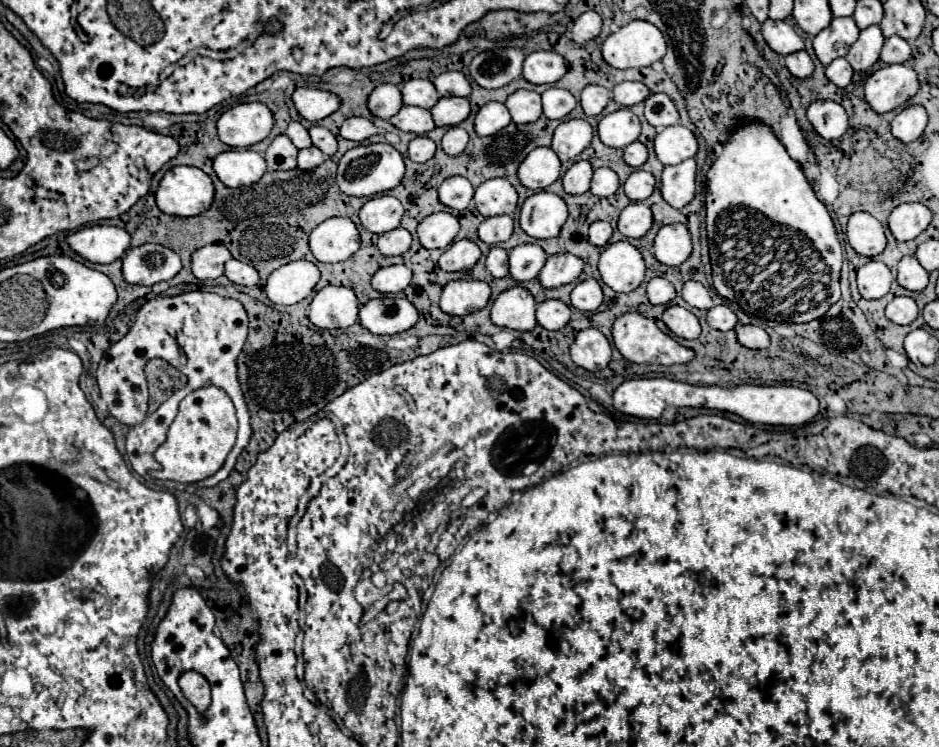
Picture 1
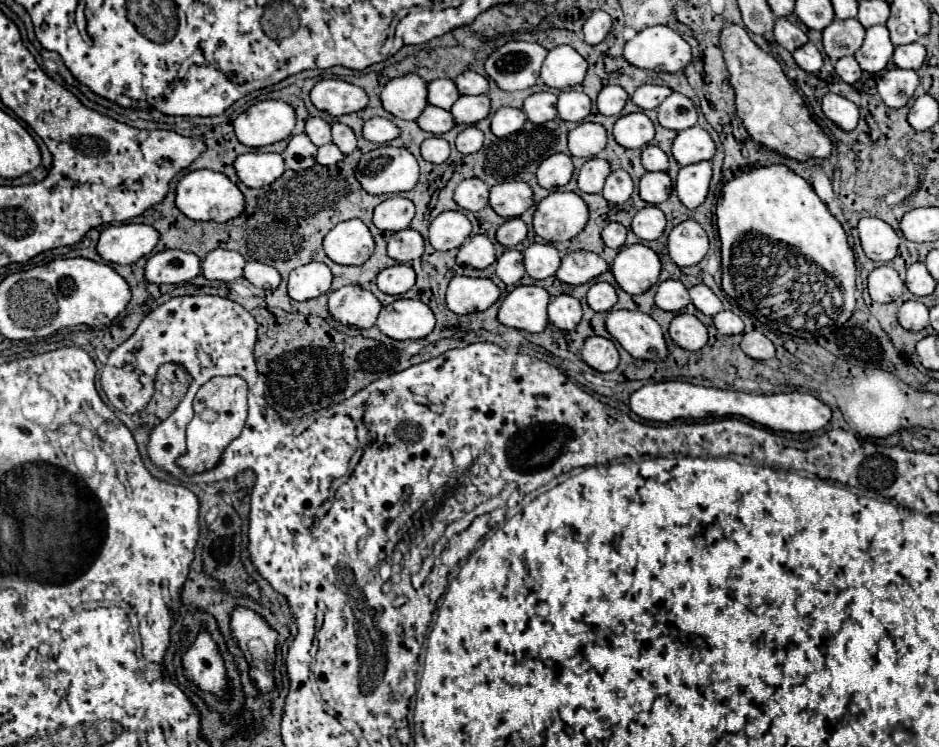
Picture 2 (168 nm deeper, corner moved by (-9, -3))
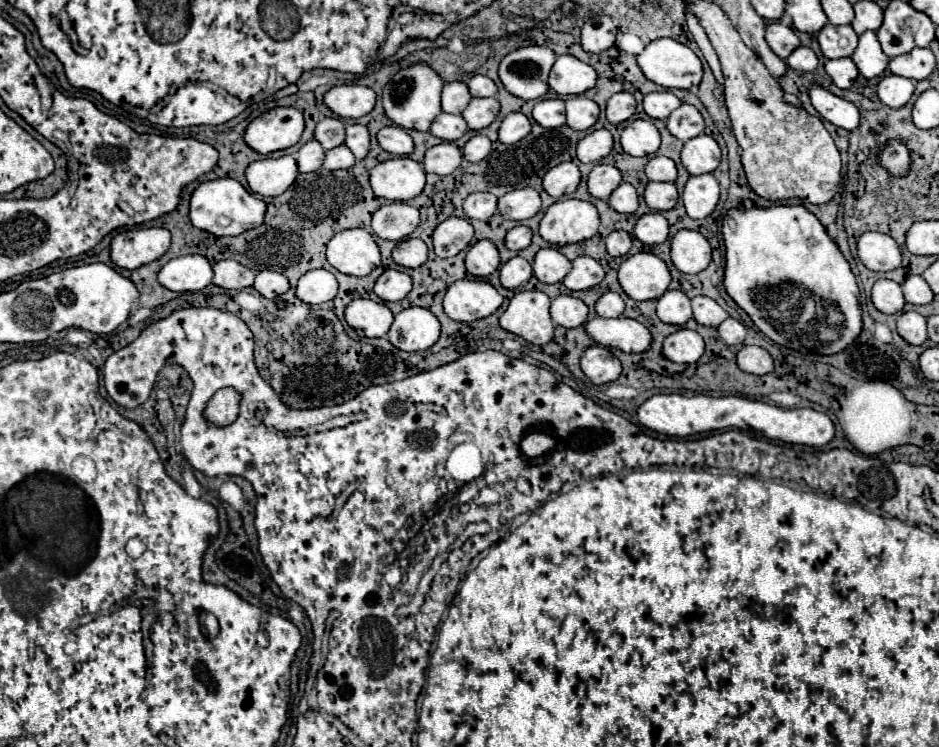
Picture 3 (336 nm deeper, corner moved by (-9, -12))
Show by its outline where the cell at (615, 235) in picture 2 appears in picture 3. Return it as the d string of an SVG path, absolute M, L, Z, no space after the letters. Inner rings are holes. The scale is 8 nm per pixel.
M618 230L618 232L610 232L608 234L606 250L608 250L610 256L614 256L614 258L616 256L624 256L624 254L628 254L630 248L632 248L632 238L630 238L628 232Z

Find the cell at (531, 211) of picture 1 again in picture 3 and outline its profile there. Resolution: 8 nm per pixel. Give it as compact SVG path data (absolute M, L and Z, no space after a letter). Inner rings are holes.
M566 198L554 202L544 212L544 218L540 220L540 236L554 246L564 246L592 238L598 224L598 212L590 202Z

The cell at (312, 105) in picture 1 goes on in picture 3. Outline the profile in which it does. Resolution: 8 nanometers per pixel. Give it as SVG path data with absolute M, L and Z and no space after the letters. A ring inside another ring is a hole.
M358 84L334 86L324 94L324 104L340 118L362 118L372 112L374 102L374 90Z

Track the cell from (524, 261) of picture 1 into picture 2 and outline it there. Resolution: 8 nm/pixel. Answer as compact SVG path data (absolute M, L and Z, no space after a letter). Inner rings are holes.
M552 243L530 245L524 251L524 267L532 279L552 277L558 271L560 263L562 263L562 257Z

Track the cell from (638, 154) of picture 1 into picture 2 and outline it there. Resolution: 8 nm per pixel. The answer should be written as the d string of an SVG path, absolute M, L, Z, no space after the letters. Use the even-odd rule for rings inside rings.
M644 147L642 149L642 163L646 171L668 171L668 155L660 147Z

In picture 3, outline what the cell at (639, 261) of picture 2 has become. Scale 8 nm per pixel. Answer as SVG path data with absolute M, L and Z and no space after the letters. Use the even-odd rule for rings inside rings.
M638 252L620 264L618 282L632 300L654 300L668 290L670 272L652 252Z

